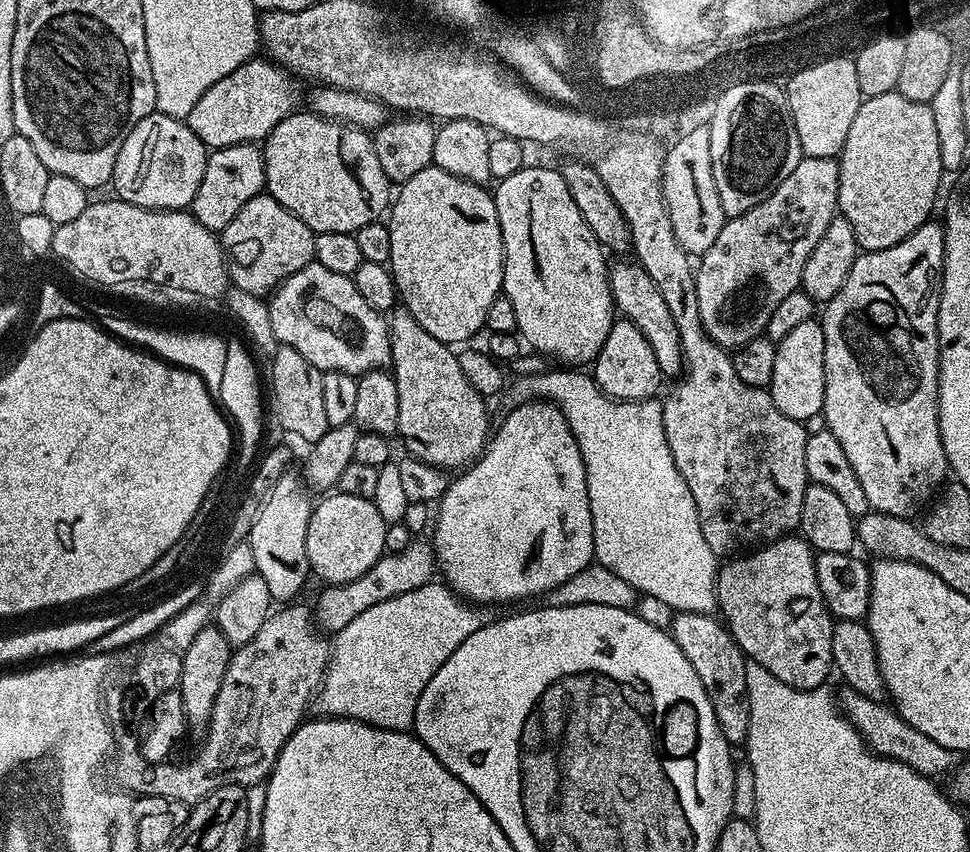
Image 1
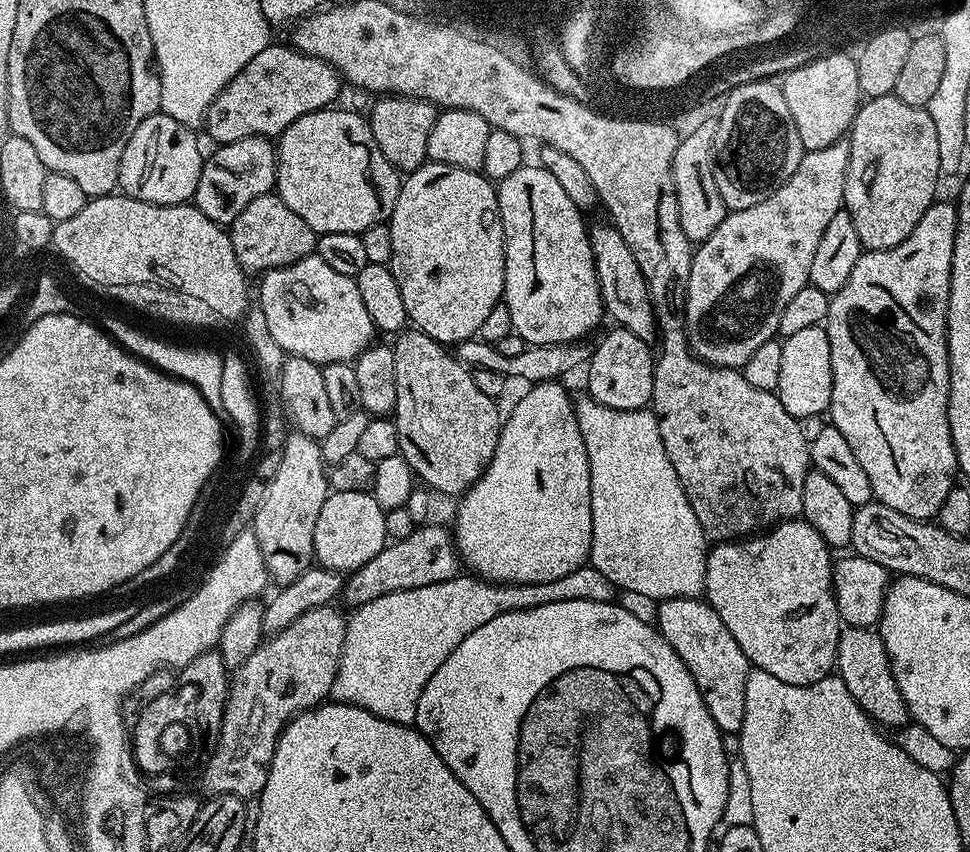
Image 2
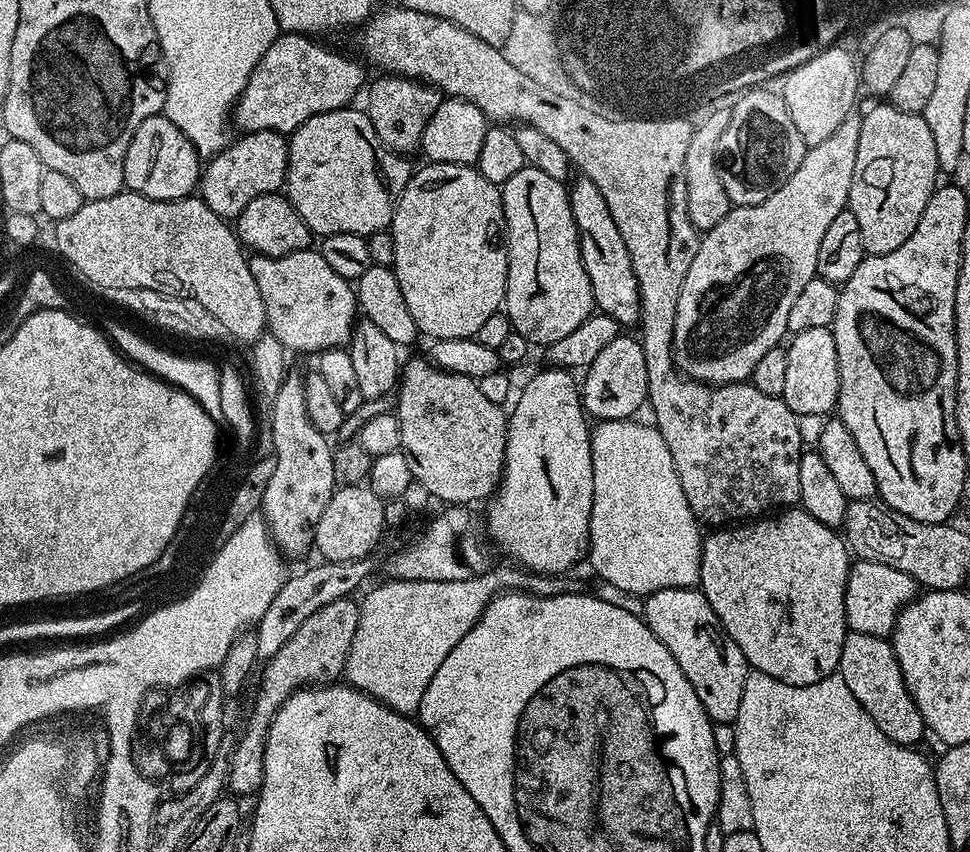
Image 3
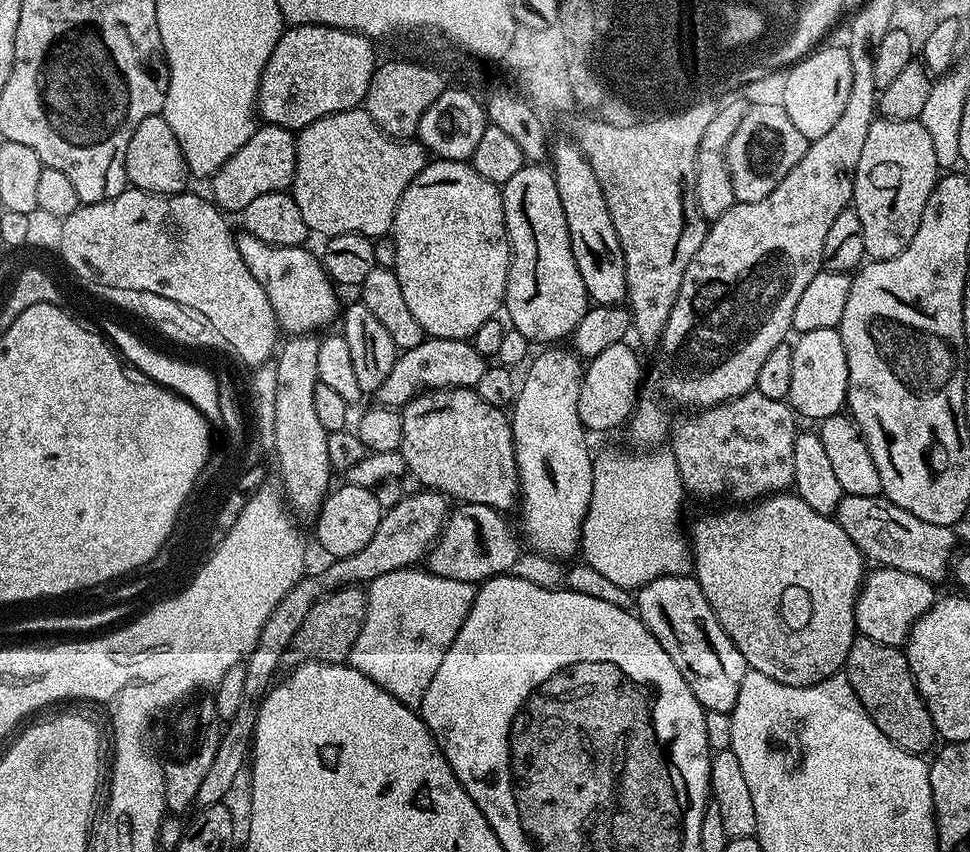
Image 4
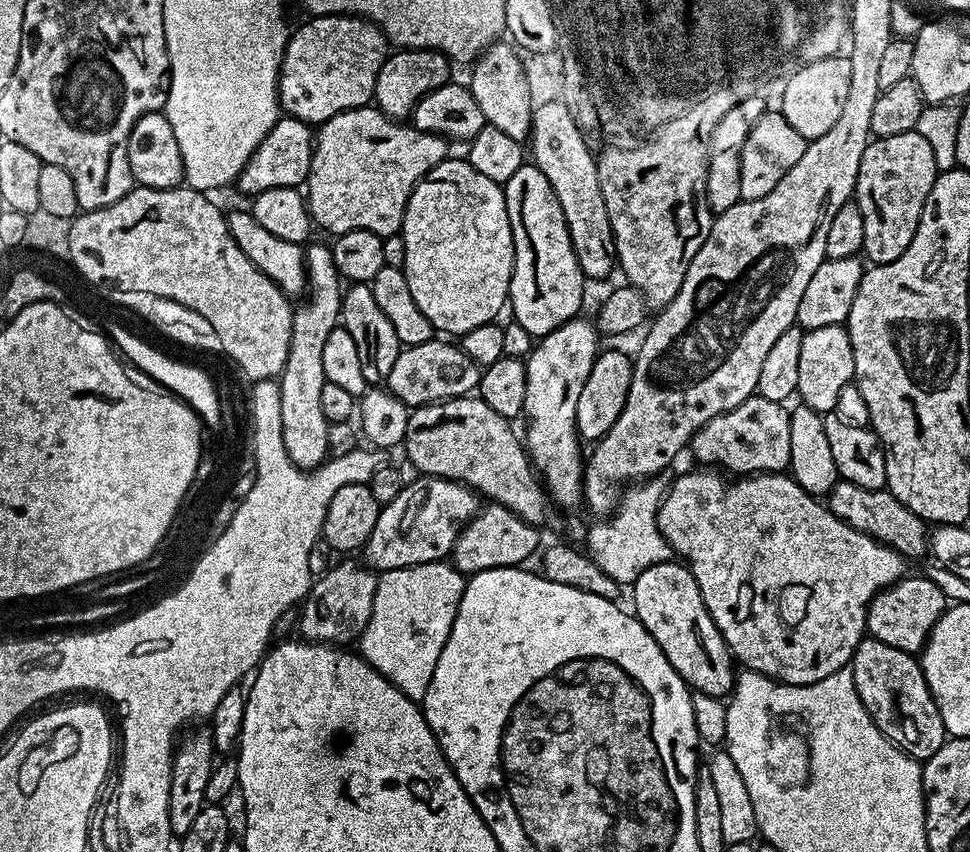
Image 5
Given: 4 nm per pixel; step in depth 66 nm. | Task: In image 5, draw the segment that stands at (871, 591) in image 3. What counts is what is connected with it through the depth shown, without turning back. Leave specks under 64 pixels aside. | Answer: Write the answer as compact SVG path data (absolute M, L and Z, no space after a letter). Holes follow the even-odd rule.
M907 575L897 584L891 584L889 588L877 592L872 605L868 607L867 635L878 642L886 642L886 646L894 646L894 650L919 653L945 607L942 590L938 590L933 580L925 575Z

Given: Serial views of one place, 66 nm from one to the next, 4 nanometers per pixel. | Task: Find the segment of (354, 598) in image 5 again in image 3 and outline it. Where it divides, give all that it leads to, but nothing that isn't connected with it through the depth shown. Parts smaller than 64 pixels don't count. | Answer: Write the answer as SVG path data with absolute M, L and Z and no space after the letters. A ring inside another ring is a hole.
M347 598L331 602L330 605L324 605L317 613L310 615L310 618L303 622L302 626L295 631L294 636L290 638L278 654L274 654L263 665L264 673L260 676L260 689L256 692L256 701L252 704L252 713L248 716L248 725L244 728L244 733L238 736L236 747L232 752L232 765L229 766L228 788L233 792L252 792L259 793L264 777L264 751L266 750L266 738L272 725L274 714L280 708L281 704L286 702L295 692L309 686L327 686L341 679L345 671L350 646L354 642L354 634L358 630L360 621L360 604L355 599Z

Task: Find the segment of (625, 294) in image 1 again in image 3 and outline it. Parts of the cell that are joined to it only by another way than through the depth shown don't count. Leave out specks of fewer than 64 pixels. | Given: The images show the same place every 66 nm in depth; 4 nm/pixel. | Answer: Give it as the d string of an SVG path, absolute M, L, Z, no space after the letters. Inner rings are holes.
M583 174L574 180L570 184L568 201L578 230L582 266L586 270L586 278L590 278L593 305L621 326L639 325L640 295L634 266L630 262L630 250L626 250L626 242L622 242L622 234L618 234L618 226L614 226L614 218L610 218L606 198L602 198L598 186Z

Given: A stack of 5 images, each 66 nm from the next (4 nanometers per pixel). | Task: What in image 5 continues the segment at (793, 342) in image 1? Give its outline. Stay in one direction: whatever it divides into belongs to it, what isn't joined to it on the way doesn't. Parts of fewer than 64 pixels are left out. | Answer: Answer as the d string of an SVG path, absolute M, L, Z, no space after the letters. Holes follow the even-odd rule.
M826 326L822 330L804 332L802 350L798 354L798 386L796 396L799 403L813 412L832 414L844 387L854 380L854 350L850 346L847 327Z

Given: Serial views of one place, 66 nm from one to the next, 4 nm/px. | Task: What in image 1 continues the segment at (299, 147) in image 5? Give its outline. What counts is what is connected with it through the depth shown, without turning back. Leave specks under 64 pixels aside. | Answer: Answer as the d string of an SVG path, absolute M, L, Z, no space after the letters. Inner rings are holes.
M239 144L226 146L208 153L206 170L202 174L202 186L198 186L198 194L194 194L190 205L192 216L210 231L223 233L230 222L234 222L234 214L250 202L250 198L261 195L266 188L266 166L263 151L256 144Z

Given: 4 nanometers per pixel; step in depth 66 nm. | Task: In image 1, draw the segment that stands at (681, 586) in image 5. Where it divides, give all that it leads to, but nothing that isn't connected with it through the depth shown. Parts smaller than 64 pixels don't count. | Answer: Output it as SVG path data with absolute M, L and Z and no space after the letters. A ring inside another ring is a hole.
M693 612L675 613L670 634L674 642L678 642L678 650L690 658L690 666L694 666L702 681L706 698L710 698L710 706L714 706L714 718L718 718L718 730L722 730L729 745L743 745L750 730L750 698L746 694L746 666L749 661L736 645L735 638L715 615Z

